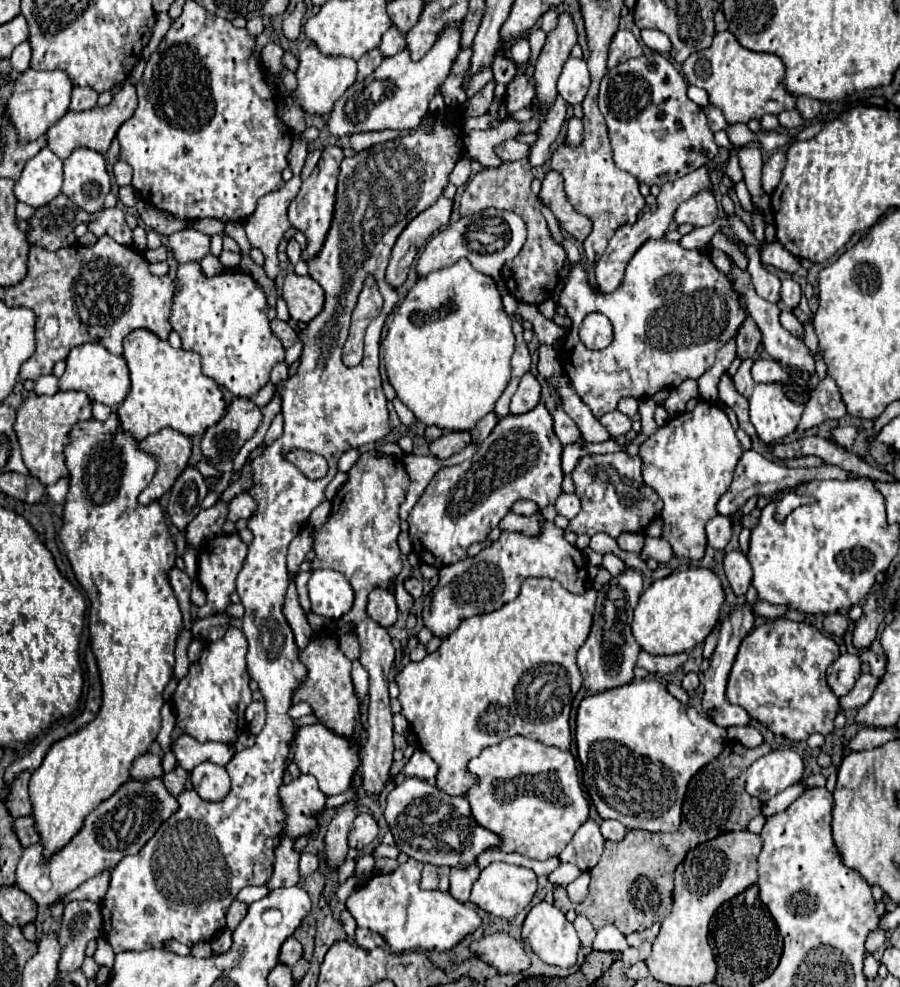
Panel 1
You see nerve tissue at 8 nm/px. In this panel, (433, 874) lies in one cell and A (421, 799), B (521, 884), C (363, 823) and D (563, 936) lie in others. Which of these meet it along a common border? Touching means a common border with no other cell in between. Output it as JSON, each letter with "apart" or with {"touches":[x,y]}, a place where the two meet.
{"A":{"touches":[437,865]},"B":"apart","C":"apart","D":"apart"}

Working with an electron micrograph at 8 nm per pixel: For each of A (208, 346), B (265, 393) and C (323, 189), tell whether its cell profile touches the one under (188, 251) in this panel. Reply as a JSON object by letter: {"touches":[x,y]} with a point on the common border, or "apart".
{"A":{"touches":[189,261]},"B":"apart","C":"apart"}

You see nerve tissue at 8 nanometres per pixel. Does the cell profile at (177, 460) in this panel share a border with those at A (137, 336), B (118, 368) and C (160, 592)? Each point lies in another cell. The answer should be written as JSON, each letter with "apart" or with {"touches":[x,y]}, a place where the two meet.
{"A":{"touches":[166,427]},"B":"apart","C":{"touches":[151,479]}}

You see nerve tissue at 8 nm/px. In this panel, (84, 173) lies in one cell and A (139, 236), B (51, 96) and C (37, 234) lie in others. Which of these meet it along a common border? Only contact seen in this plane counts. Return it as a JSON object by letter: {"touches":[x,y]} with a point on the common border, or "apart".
{"A":"apart","B":"apart","C":{"touches":[76,204]}}

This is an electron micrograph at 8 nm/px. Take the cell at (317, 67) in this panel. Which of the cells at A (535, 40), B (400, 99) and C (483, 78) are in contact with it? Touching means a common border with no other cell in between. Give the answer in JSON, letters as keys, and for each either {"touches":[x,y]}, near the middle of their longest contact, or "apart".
{"A":"apart","B":{"touches":[340,97]},"C":"apart"}

